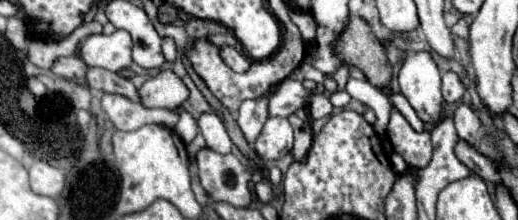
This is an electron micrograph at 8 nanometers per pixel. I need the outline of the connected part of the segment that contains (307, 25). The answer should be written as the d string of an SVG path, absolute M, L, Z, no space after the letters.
M291 18L291 22L299 28L301 32L301 38L305 44L309 44L311 40L315 40L315 34L317 34L317 24L313 18Z

